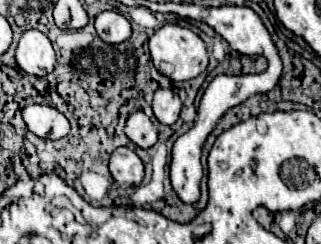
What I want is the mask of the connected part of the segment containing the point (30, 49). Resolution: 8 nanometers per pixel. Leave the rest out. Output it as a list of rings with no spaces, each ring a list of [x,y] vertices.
[[[28,29],[20,35],[16,47],[16,61],[18,67],[24,69],[26,73],[36,77],[46,77],[48,73],[54,71],[56,53],[52,49],[50,39],[42,31]]]

